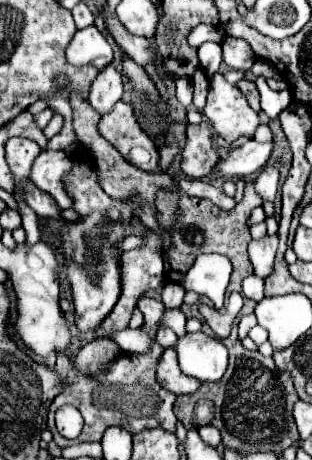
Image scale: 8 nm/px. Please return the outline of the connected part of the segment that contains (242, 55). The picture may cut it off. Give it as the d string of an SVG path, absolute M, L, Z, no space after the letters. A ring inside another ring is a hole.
M226 36L222 42L222 56L232 70L240 70L240 72L250 70L250 66L256 61L256 56L246 40L230 38L230 36Z

